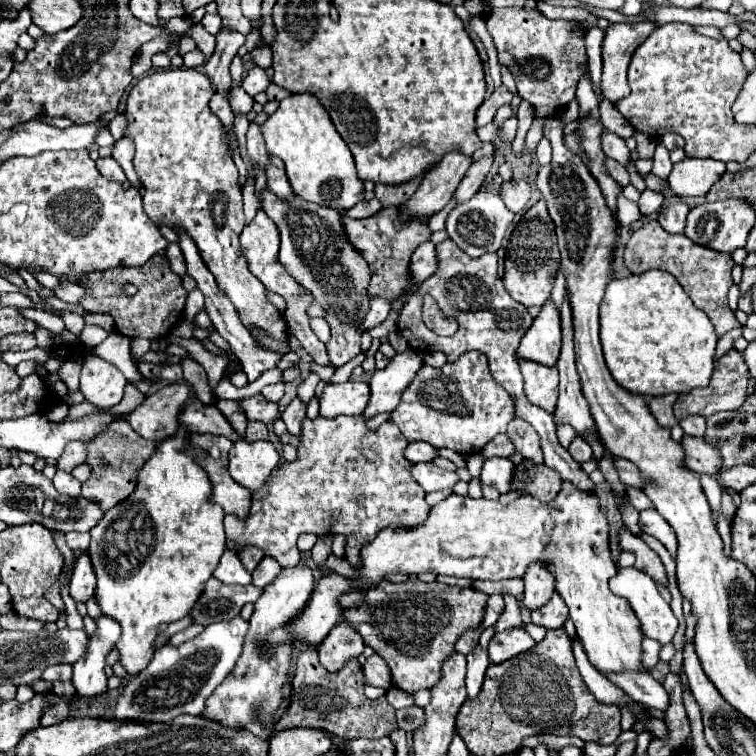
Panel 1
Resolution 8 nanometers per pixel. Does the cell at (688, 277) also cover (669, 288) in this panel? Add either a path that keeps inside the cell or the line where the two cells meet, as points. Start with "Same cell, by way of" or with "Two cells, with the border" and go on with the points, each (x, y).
Two cells, with the border (648, 271), (661, 270), (671, 273), (696, 305)

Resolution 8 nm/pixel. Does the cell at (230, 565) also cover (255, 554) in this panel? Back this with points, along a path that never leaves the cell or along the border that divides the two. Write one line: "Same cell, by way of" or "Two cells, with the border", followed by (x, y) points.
Two cells, with the border (238, 554), (239, 559), (243, 564), (243, 567), (245, 567), (246, 569), (246, 572), (252, 574)

